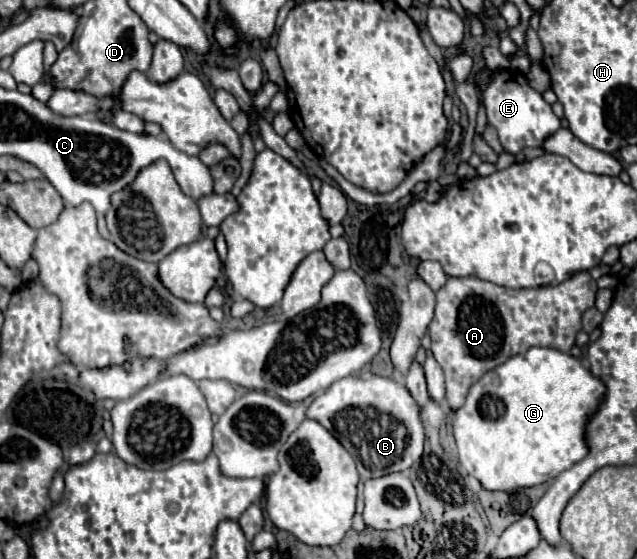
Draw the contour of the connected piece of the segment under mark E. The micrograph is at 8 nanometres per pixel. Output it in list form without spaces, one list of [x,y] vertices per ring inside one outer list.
[[[497,71],[491,75],[491,83],[485,89],[485,109],[487,121],[497,129],[503,149],[513,155],[525,147],[541,147],[543,141],[561,127],[551,105],[545,103],[541,93],[529,87],[525,75],[519,71]]]

